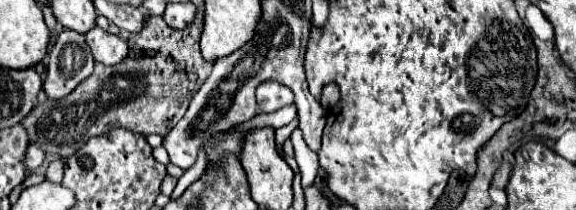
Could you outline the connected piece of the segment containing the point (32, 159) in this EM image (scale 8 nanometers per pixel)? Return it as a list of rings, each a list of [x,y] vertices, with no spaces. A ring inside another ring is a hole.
[[[29,145],[29,149],[27,149],[27,161],[25,161],[27,167],[29,167],[29,173],[33,169],[37,169],[43,163],[43,159],[45,159],[45,151],[37,149],[37,145]]]

